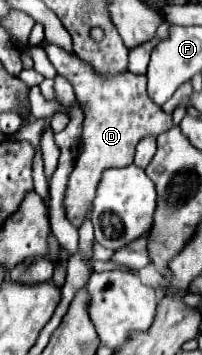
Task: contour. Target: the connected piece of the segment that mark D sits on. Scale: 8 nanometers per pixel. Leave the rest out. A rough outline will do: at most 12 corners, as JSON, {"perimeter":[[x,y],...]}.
{"perimeter":[[58,45],[44,51],[84,105],[84,149],[64,193],[80,227],[102,171],[172,127],[146,77],[104,77]]}

